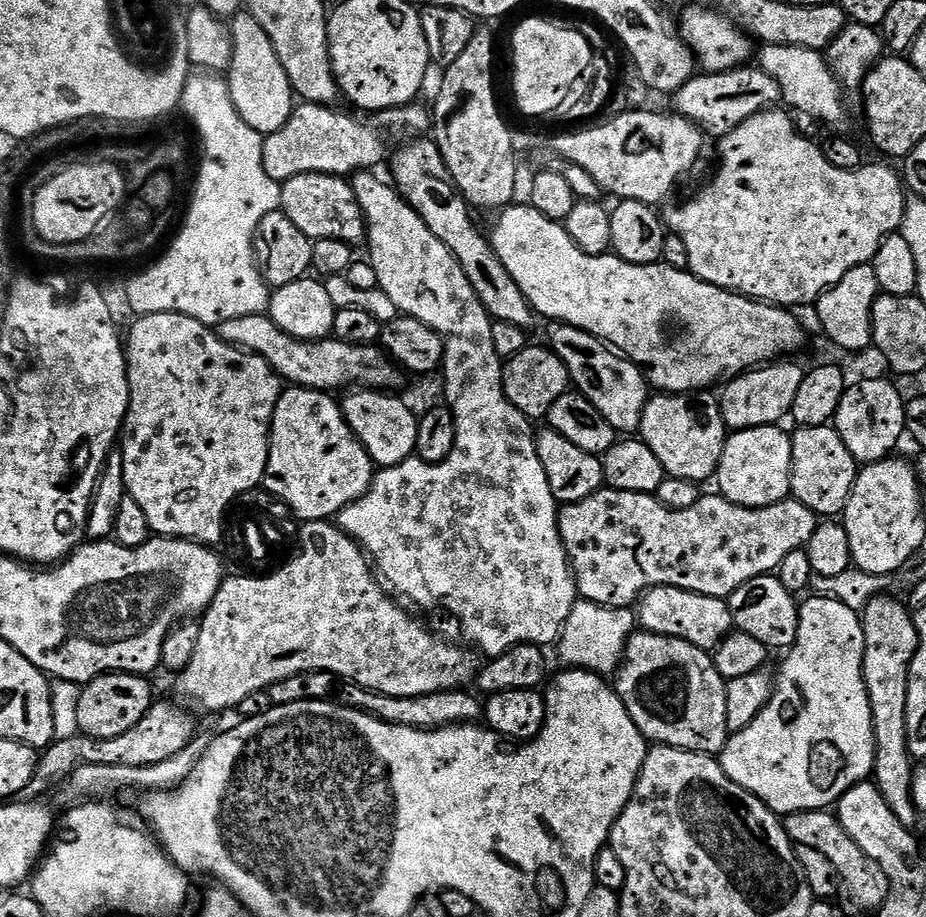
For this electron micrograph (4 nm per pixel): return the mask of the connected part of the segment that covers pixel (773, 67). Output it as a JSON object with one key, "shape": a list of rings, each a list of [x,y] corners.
{"shape":[[[765,44],[758,52],[758,66],[763,72],[770,74],[770,78],[774,78],[774,82],[780,87],[783,103],[788,103],[789,109],[797,108],[798,111],[805,112],[824,124],[843,122],[845,93],[840,81],[830,70],[827,59],[821,53],[798,46]]]}

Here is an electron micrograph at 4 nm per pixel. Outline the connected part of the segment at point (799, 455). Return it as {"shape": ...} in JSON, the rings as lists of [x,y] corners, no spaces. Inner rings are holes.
{"shape":[[[823,424],[809,428],[797,427],[792,437],[792,491],[791,499],[802,502],[820,518],[841,515],[852,493],[858,465],[846,450],[846,442],[836,433],[835,427]]]}

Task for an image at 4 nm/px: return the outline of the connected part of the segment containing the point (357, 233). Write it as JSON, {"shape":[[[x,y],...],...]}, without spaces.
{"shape":[[[311,172],[310,174],[298,174],[294,178],[283,181],[283,183],[280,184],[279,211],[284,212],[286,214],[286,218],[290,218],[290,222],[294,222],[294,226],[298,226],[298,230],[302,230],[302,234],[306,234],[306,238],[311,241],[321,240],[322,238],[336,238],[338,242],[346,242],[347,244],[353,246],[359,246],[359,244],[363,245],[365,243],[368,234],[368,228],[364,224],[364,215],[362,214],[362,210],[358,206],[356,195],[354,194],[351,183],[349,183],[349,181],[342,176],[331,176],[330,174],[314,174],[313,172]]]}

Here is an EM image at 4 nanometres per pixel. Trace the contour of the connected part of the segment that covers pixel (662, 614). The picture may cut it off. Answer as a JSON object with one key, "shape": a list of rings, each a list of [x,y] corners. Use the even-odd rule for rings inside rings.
{"shape":[[[681,588],[648,589],[638,601],[638,624],[645,632],[673,636],[705,650],[719,648],[734,628],[727,599],[694,594]]]}

